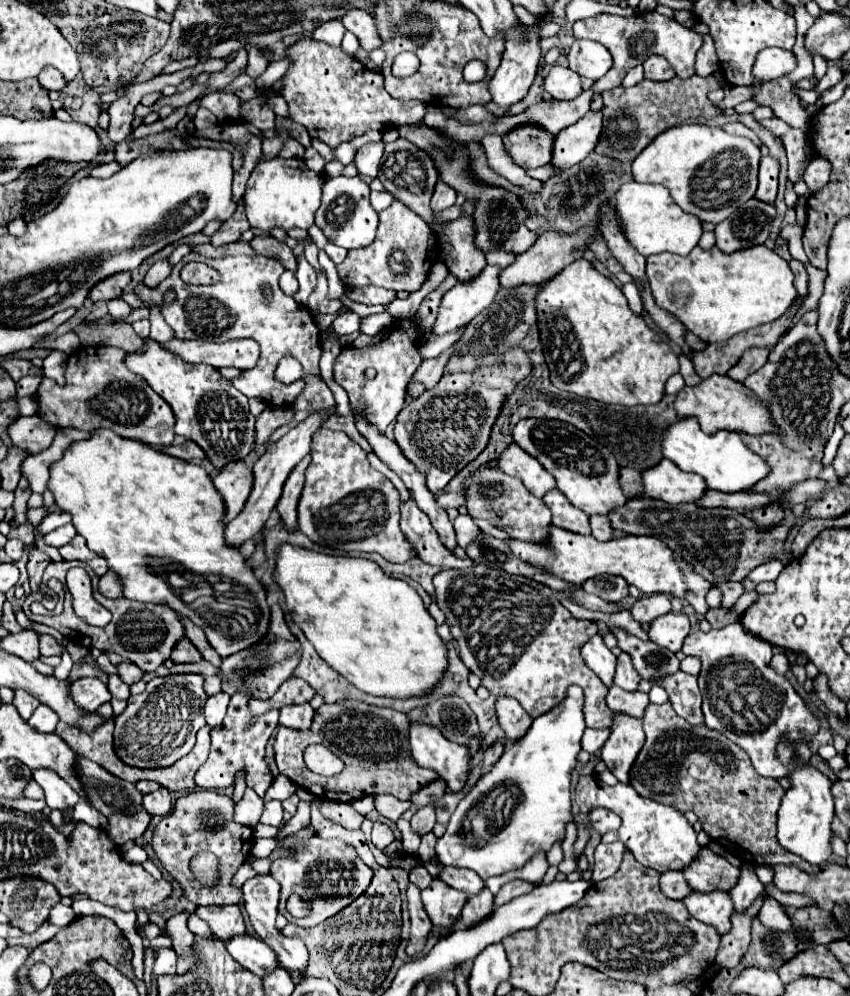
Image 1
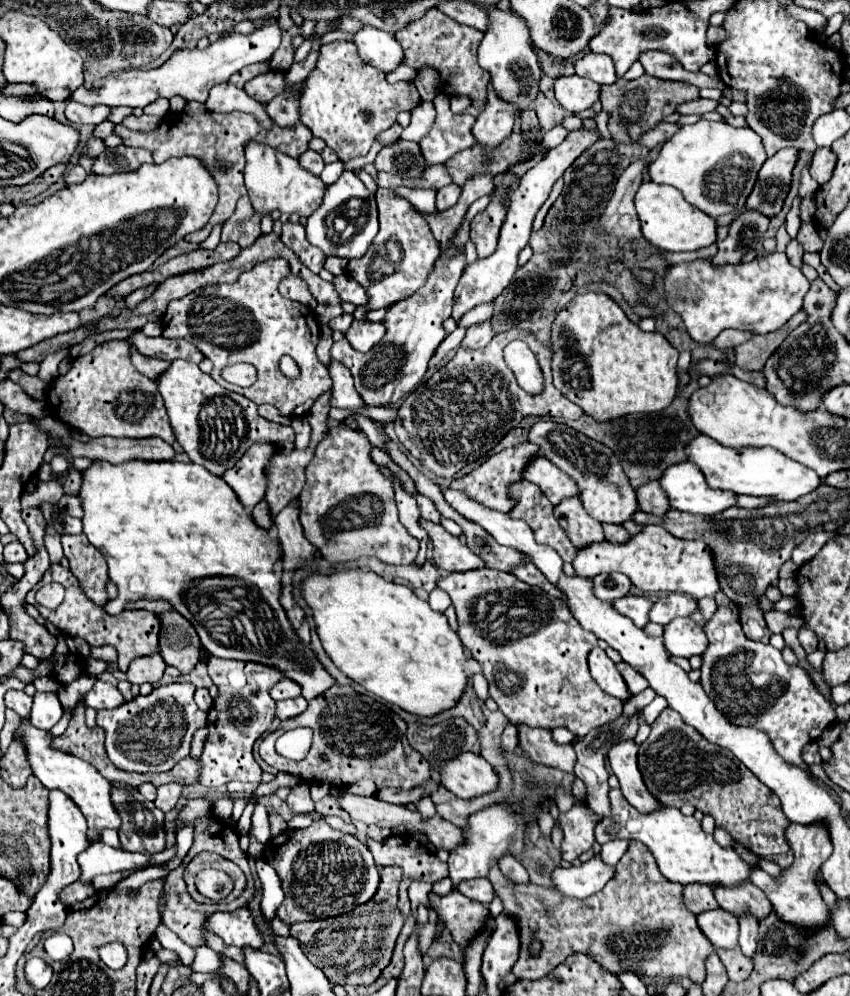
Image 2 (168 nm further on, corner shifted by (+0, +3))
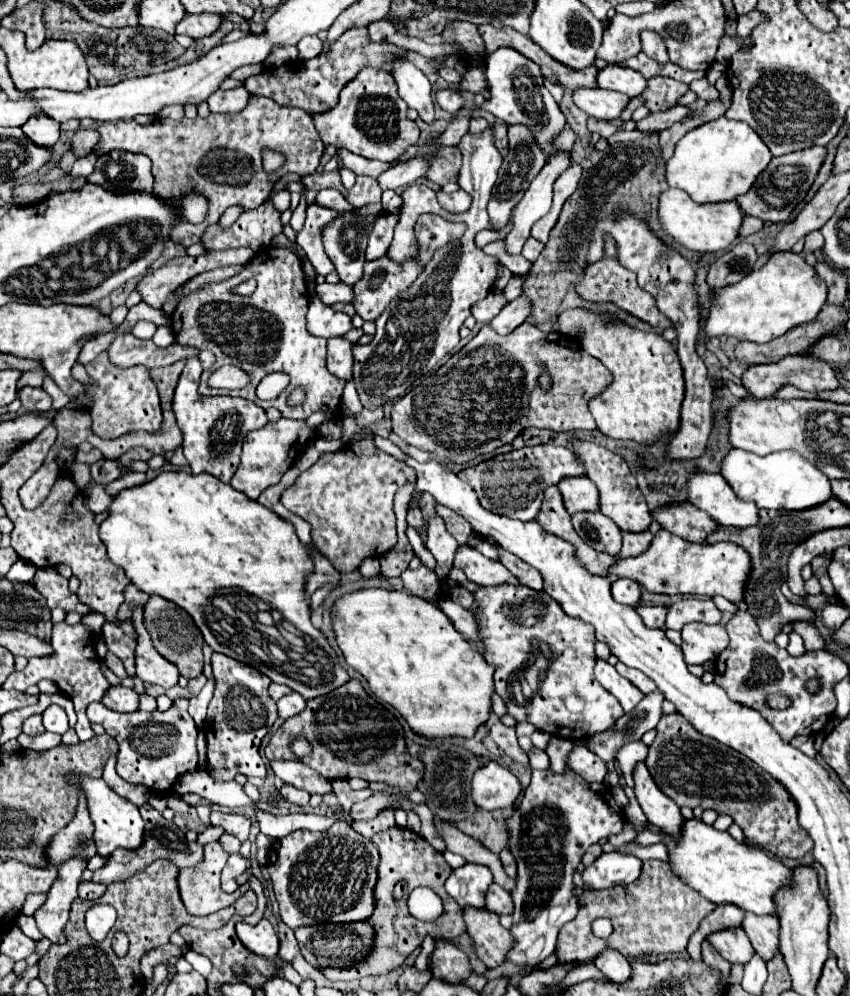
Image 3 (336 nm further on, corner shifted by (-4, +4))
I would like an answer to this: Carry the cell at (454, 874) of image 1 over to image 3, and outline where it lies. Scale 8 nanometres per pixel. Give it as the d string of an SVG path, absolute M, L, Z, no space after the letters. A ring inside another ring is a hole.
M493 883L487 891L487 911L493 911L497 915L511 915L513 913L511 893Z

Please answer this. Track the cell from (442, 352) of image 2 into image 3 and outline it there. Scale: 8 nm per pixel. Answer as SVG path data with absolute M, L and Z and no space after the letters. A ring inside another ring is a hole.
M492 290L485 299L472 307L471 315L476 318L477 322L489 323L505 305L507 302L503 293Z

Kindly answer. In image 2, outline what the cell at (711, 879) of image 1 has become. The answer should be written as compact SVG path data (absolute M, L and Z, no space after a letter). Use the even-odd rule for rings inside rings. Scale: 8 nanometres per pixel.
M745 880L741 888L713 888L713 894L717 896L719 906L735 916L749 908L749 912L761 920L771 912L771 902L757 886L753 886L751 880Z

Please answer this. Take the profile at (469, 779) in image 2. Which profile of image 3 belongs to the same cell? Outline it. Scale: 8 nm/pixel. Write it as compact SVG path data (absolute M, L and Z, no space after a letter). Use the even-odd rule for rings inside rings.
M497 763L477 769L473 777L473 801L487 811L509 809L515 805L523 787L519 779Z

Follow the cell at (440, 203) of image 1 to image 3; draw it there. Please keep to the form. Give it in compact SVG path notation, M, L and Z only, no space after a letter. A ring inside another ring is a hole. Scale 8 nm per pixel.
M463 189L455 191L455 193L445 193L445 191L439 191L437 193L437 201L443 209L447 209L449 213L463 213L471 207L471 197L469 193L465 193Z

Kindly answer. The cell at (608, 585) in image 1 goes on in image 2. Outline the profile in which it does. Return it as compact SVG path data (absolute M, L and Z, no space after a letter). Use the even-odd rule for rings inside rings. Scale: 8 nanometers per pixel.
M611 572L611 574L599 574L593 578L593 592L599 600L617 600L625 596L631 588L631 580L625 574Z

